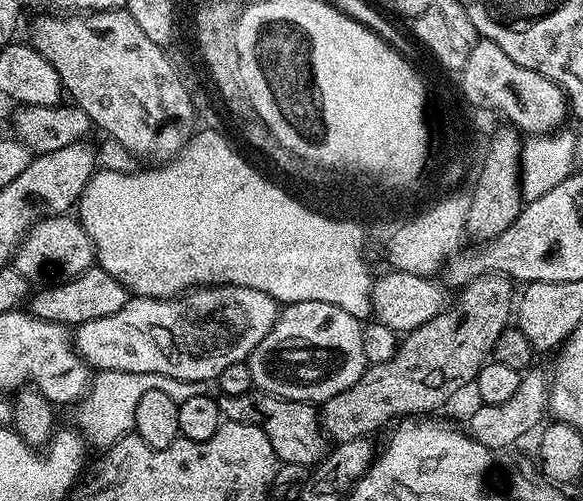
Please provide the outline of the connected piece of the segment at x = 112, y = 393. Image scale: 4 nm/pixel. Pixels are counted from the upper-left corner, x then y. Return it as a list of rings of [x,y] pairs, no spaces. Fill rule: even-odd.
[[[119,370],[99,371],[91,381],[91,388],[74,407],[75,427],[87,441],[106,450],[131,433],[135,424],[136,407],[145,393],[161,391],[167,393],[176,403],[184,403],[193,396],[209,393],[209,383],[204,381],[182,381],[175,377],[160,376],[159,373],[128,373]]]

